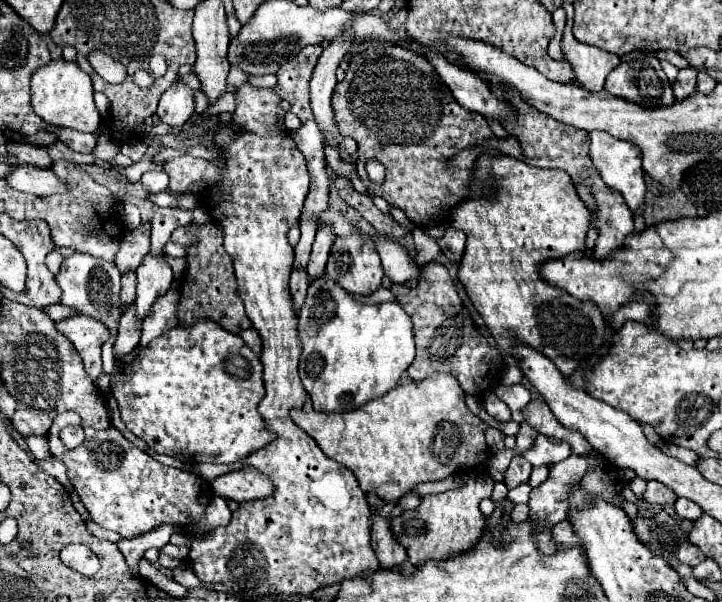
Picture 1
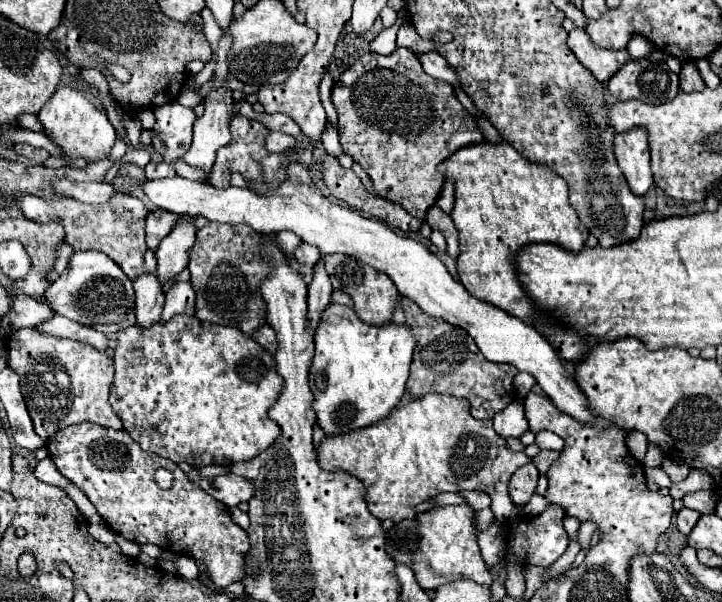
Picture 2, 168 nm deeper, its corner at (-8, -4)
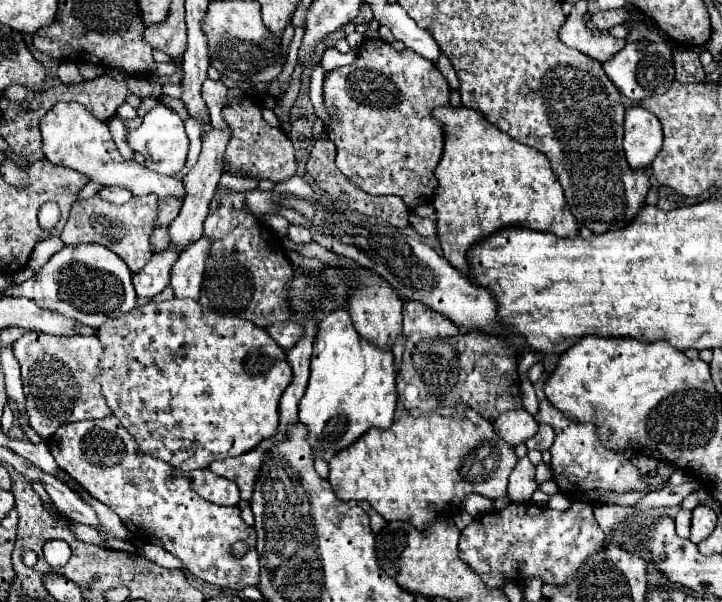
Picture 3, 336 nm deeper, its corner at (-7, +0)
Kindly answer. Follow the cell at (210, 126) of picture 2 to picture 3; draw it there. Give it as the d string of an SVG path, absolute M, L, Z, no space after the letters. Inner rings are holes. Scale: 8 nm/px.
M212 129L210 133L206 133L206 135L202 137L202 153L200 153L200 159L198 159L198 163L190 169L188 177L184 179L184 185L186 185L186 191L188 191L188 199L184 199L184 205L182 205L180 215L178 215L178 217L172 221L172 225L168 227L168 229L170 229L170 245L174 245L178 251L184 251L190 243L194 243L196 239L202 237L204 219L206 219L206 215L208 215L210 201L212 201L214 191L216 191L216 187L218 187L220 175L224 173L224 151L226 151L226 145L228 145L230 137L232 137L230 129L228 129L228 131Z

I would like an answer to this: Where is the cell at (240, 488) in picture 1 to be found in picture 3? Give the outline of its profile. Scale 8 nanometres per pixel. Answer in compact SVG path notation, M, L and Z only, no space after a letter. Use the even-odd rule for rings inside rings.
M174 469L174 475L184 475L190 479L192 489L206 501L216 505L238 505L240 491L234 481L214 475L210 469L194 469L194 471L180 471Z

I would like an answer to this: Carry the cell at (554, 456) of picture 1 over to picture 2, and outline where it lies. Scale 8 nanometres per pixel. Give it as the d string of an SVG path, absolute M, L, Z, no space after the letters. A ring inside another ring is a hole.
M429 393L421 399L413 399L411 403L397 407L387 417L383 417L381 421L369 427L323 437L323 441L317 445L317 459L319 459L319 465L327 471L331 469L347 471L357 479L361 479L363 483L369 483L367 485L369 511L373 511L373 515L381 521L393 519L395 523L403 519L413 519L415 505L439 493L445 493L445 491L459 493L463 489L475 489L475 491L487 493L493 501L491 511L495 513L495 519L507 519L509 503L511 503L507 483L521 465L531 461L525 453L509 451L505 445L505 439L493 431L491 421L475 419L469 413L467 399L457 399L453 395L439 395L439 393Z

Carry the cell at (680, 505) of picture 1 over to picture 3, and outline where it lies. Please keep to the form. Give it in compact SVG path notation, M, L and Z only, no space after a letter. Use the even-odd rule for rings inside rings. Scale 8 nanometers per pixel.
M682 509L682 511L676 515L676 533L678 533L680 537L684 537L684 539L690 537L690 517L692 517L692 513L686 511L686 509Z

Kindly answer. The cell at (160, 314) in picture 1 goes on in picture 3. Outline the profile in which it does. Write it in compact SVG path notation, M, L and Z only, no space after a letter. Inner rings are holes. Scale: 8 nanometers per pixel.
M204 237L192 243L188 251L180 253L180 259L174 265L172 279L170 279L170 287L174 289L174 295L178 299L200 297L200 287L202 287L202 277L204 277L204 267L206 267L204 263L208 255L210 255L210 247L208 247L208 239Z

